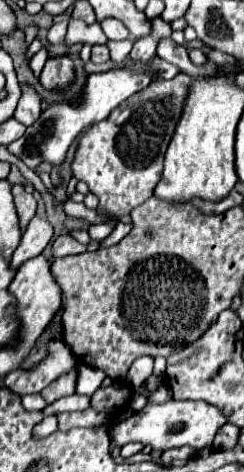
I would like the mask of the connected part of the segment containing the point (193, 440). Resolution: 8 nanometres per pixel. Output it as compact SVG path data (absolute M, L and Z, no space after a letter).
M171 400L167 404L147 404L141 413L132 415L113 429L113 445L122 447L129 442L141 442L161 452L169 448L181 448L181 446L191 446L195 450L201 450L213 442L215 432L225 422L227 418L207 402Z

